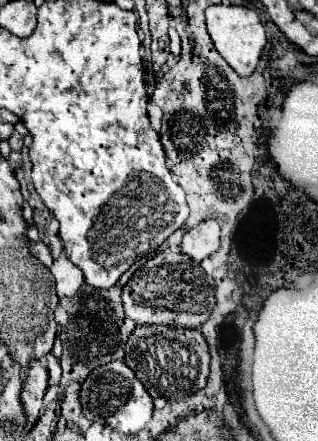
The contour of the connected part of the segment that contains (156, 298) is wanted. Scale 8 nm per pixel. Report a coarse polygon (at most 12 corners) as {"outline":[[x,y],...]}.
{"outline":[[170,247],[122,289],[140,325],[198,329],[216,307],[206,271]]}

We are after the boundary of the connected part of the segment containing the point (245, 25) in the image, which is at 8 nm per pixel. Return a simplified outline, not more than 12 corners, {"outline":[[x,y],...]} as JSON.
{"outline":[[206,9],[208,33],[240,75],[250,77],[266,45],[252,9]]}

